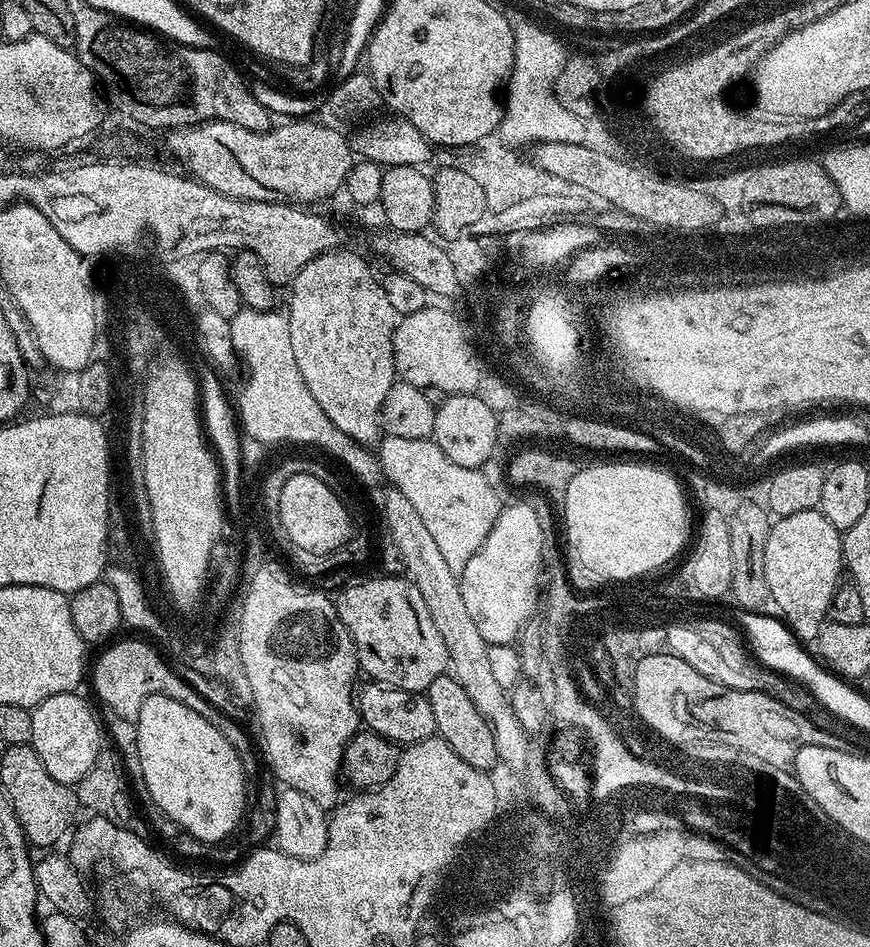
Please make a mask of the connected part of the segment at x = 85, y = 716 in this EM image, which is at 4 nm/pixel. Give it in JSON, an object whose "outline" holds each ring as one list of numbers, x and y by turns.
{"outline":[[63,692,46,698,31,709,31,713,34,722,31,746,38,758,42,758,42,766,46,766,50,778,55,778,63,784,79,784,82,778,86,778,90,766,94,766,102,750,103,744,100,743,106,740,98,712,96,716,95,710,80,697,80,694]]}

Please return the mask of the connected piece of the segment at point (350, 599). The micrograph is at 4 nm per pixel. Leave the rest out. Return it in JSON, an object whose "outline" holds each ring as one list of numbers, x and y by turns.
{"outline":[[372,576,369,580,346,585,340,593,335,593,336,613,356,647,359,671,363,675,365,672,369,681,389,688,427,693,430,682,448,672,446,642,442,642,442,634,438,634,438,626,434,626,434,618,430,618,430,610,426,610,426,601,418,594,418,586,400,576]]}

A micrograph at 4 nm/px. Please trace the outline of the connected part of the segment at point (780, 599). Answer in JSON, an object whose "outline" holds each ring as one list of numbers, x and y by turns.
{"outline":[[814,508,802,510,802,514,782,516,773,523,772,528,768,530,764,553,766,554,766,583,770,585,772,604,777,608,775,611,779,613,797,640,815,641,820,628,828,620,830,598,834,598,836,585,842,580,840,576,844,559,842,533,834,526,830,526,830,522,826,522,826,518,819,510]]}

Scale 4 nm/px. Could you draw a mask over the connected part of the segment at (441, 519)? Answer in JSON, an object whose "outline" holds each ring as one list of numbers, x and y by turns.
{"outline":[[385,435,379,441,380,468,387,483,402,494,406,494,410,506,418,510,422,523,434,537,442,559,450,570,459,574,470,562,473,554,486,542,494,522,498,518,502,501,496,488,479,468,458,466,450,462,446,454,436,445,435,440,418,438,398,438]]}

